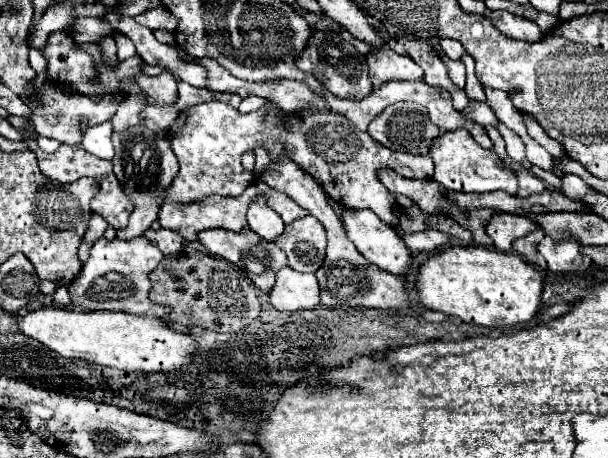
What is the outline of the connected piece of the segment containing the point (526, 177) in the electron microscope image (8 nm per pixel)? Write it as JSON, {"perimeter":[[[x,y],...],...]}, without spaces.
{"perimeter":[[[519,170],[517,178],[519,178],[519,194],[517,196],[529,196],[529,194],[537,194],[537,192],[547,190],[545,182],[539,180],[537,176],[533,176],[529,170]]]}

